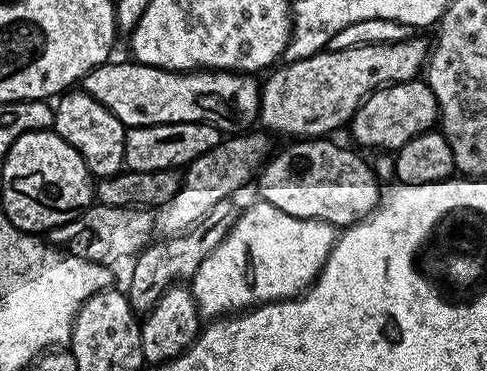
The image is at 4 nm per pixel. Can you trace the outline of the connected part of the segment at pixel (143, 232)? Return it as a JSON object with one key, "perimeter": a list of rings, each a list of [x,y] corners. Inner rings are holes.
{"perimeter":[[[94,203],[74,221],[50,230],[48,240],[58,248],[100,265],[116,266],[116,262],[132,258],[148,245],[155,233],[155,213],[149,207],[111,207]],[[152,235],[152,237],[150,237]]]}

